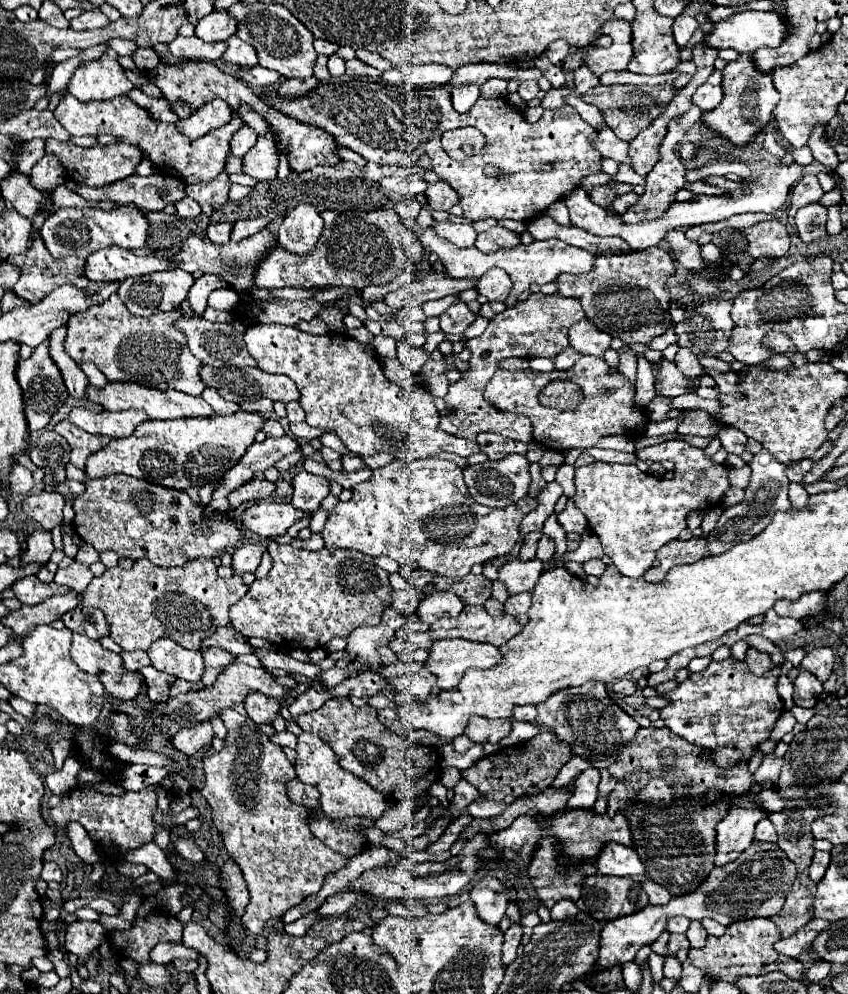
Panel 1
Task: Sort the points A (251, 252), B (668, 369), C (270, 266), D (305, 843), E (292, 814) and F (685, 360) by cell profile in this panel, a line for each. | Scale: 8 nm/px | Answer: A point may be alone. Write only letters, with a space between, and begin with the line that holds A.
A
B
C
D E
F

